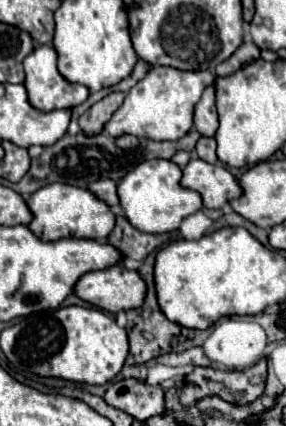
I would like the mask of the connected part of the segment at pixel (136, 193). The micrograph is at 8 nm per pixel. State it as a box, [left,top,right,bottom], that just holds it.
[118,159,202,233]

